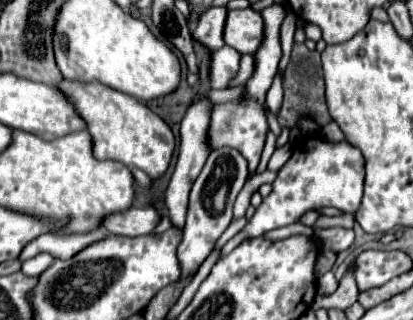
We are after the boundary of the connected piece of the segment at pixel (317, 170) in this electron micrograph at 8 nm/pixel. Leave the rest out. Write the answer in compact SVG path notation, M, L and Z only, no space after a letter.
M310 135L296 143L292 157L278 171L276 181L272 183L272 193L262 199L260 207L248 219L246 227L228 241L221 249L220 258L228 255L242 241L252 237L262 237L264 233L298 223L298 219L318 207L336 207L344 213L354 213L360 205L364 189L364 157L350 143L330 143L318 135Z

